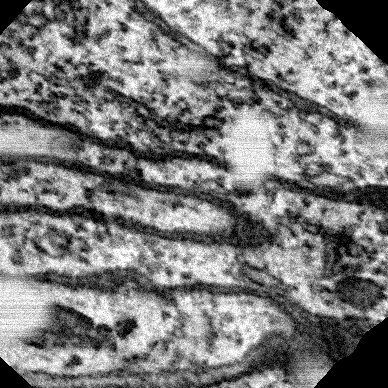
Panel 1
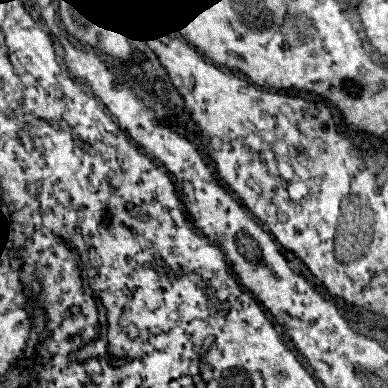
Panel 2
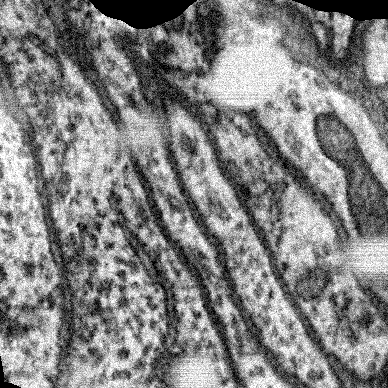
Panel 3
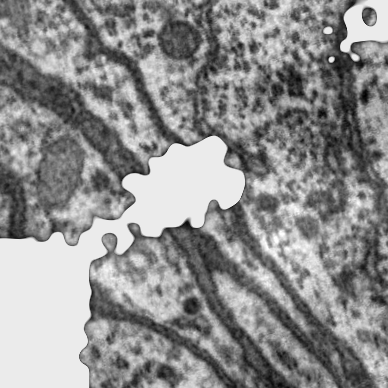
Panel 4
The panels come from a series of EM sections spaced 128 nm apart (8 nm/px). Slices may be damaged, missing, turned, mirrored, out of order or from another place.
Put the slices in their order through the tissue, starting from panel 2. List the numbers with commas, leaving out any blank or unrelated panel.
2, 4, 3, 1

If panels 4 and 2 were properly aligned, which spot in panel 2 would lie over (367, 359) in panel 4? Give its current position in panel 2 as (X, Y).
(44, 60)

